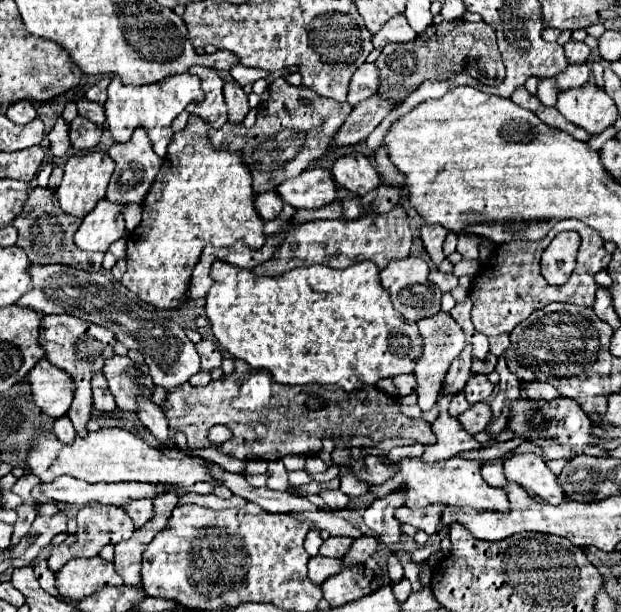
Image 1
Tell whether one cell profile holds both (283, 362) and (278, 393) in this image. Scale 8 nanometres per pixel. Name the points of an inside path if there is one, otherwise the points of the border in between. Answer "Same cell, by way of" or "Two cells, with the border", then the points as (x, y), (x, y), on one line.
Two cells, with the border (235, 358), (246, 361), (255, 370), (265, 370), (271, 373), (275, 382), (279, 384), (289, 384), (292, 388)

